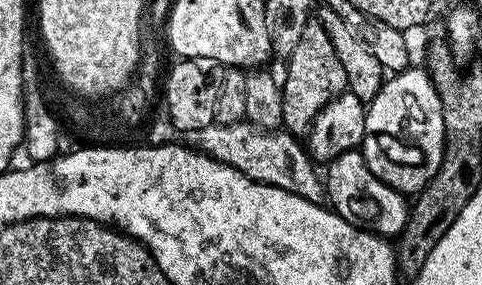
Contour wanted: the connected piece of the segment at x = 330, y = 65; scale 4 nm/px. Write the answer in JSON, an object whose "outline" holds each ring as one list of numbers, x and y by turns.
{"outline":[[313,16,301,31,297,48,286,58,287,79,282,79,283,88,283,126,295,136,306,135,317,112,329,104,338,94,347,90,345,69,334,51,329,34,325,32,318,19]]}

